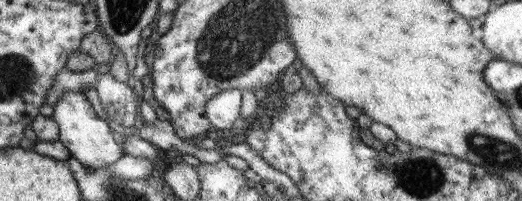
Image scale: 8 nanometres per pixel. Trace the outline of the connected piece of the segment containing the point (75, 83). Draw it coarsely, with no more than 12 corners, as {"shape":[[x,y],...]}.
{"shape":[[98,65],[74,72],[66,67],[48,90],[47,105],[65,93],[84,93],[97,82]]}

